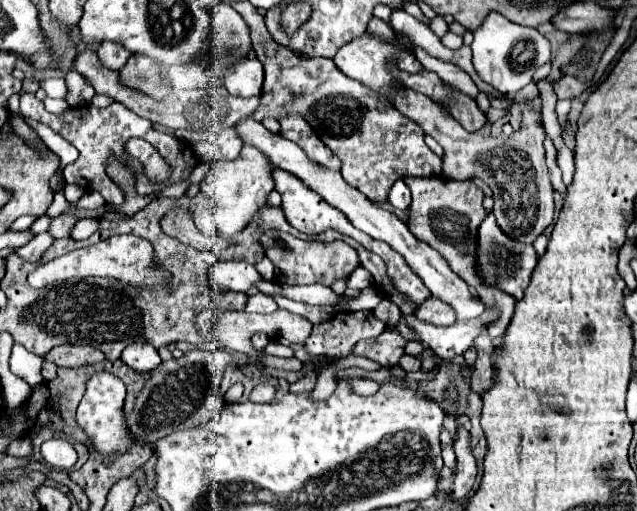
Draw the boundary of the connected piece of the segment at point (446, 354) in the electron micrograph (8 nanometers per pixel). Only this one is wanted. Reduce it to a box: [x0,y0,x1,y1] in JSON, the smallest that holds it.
[407,312,497,362]

